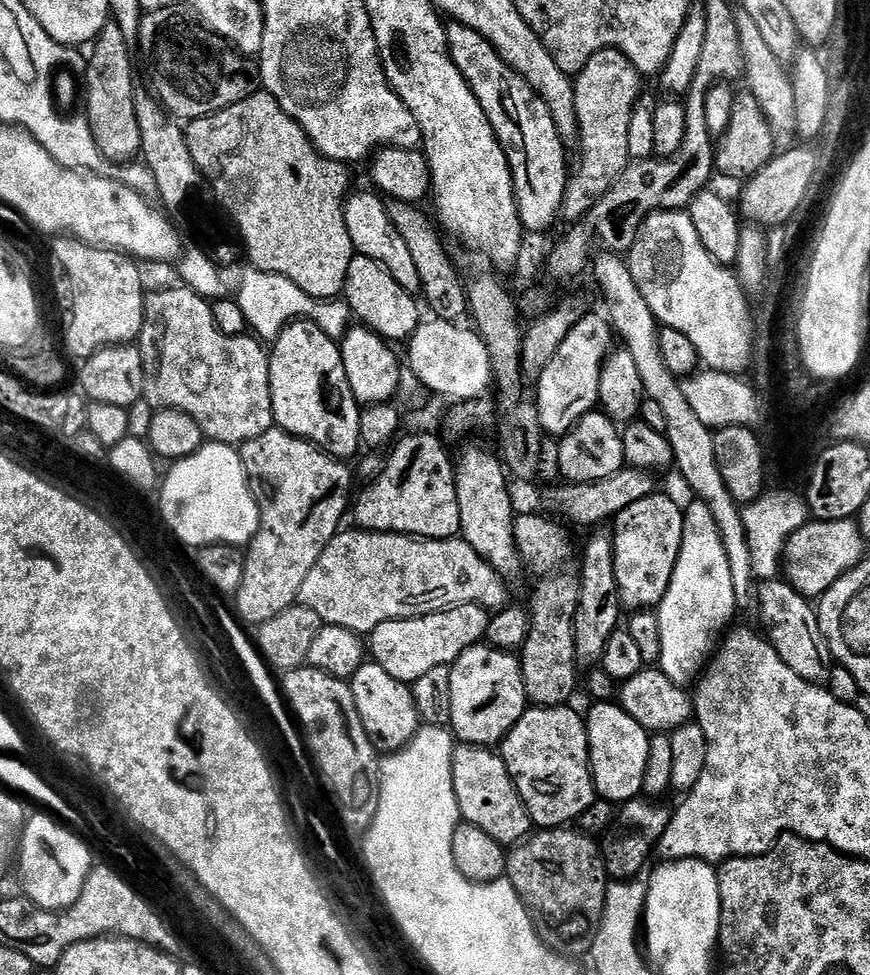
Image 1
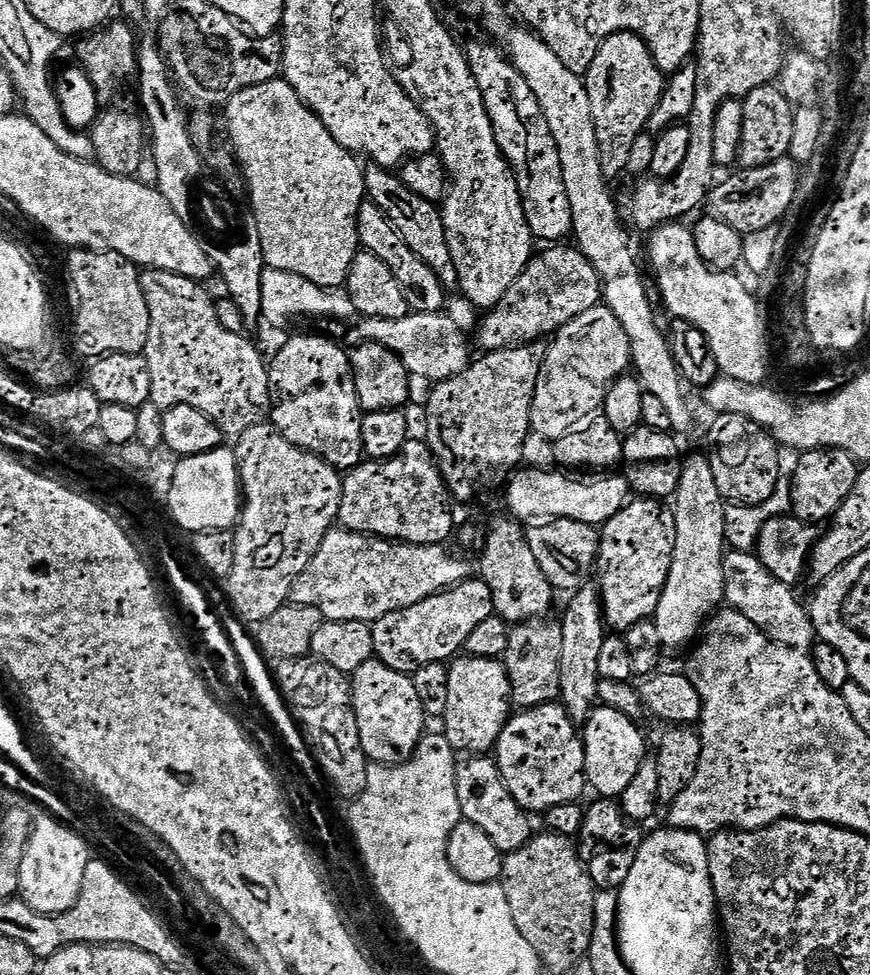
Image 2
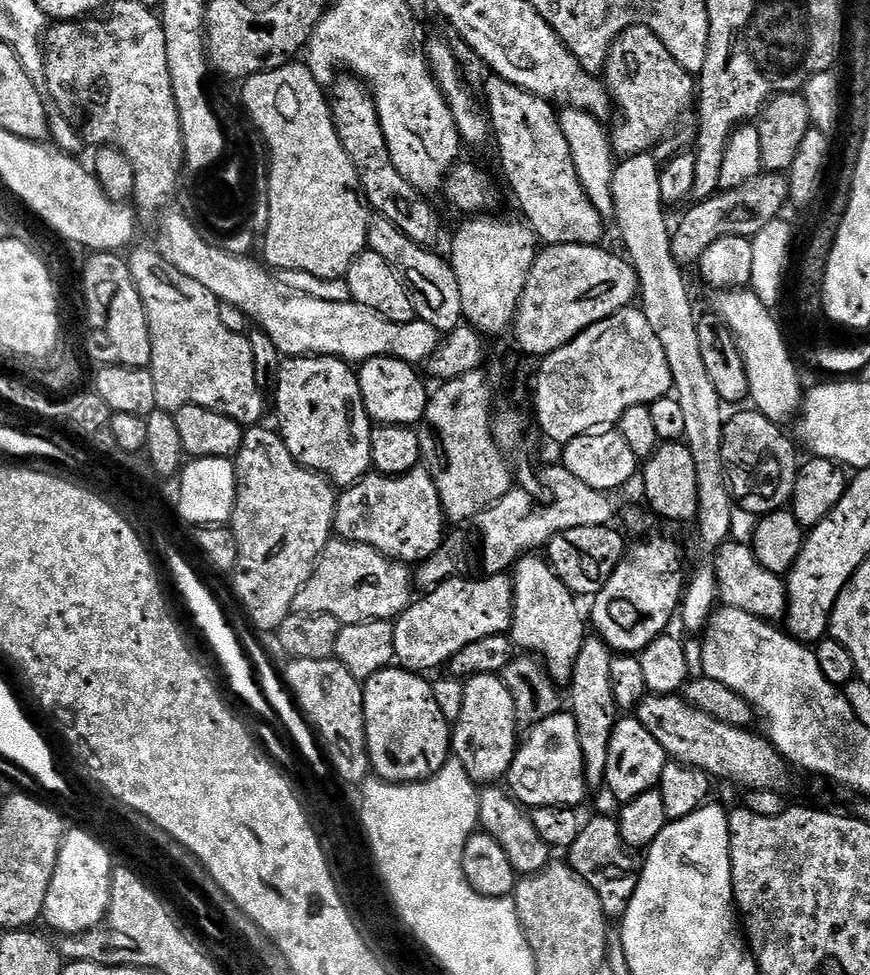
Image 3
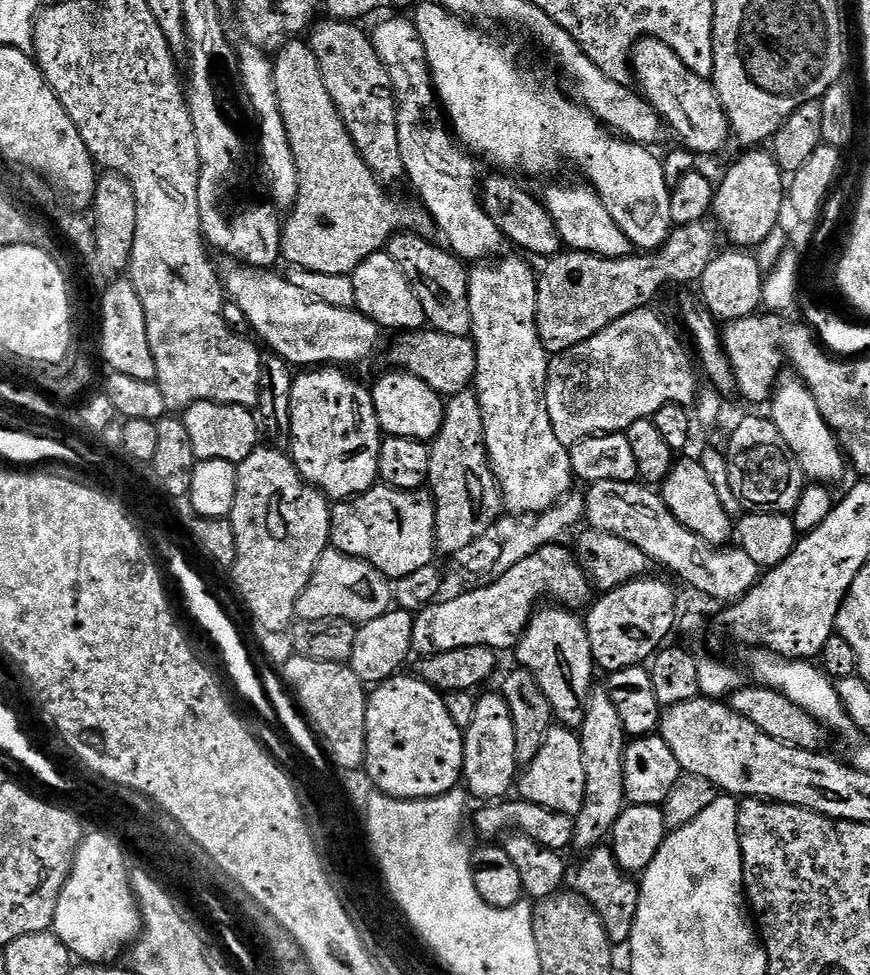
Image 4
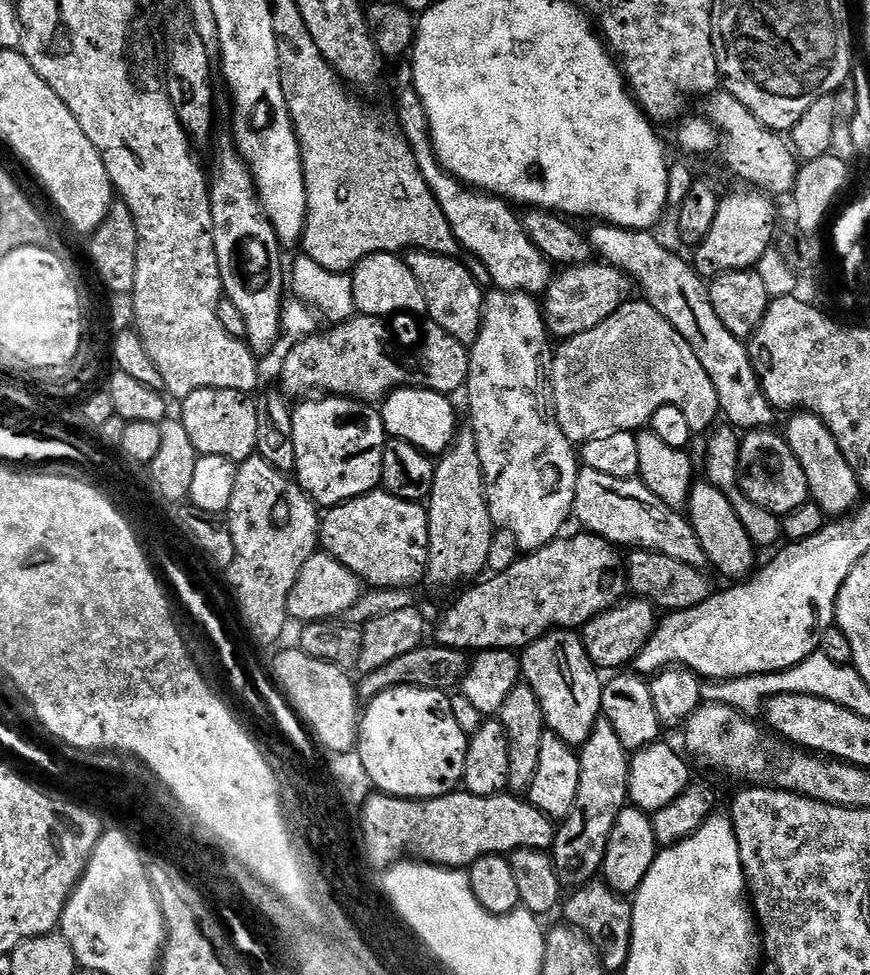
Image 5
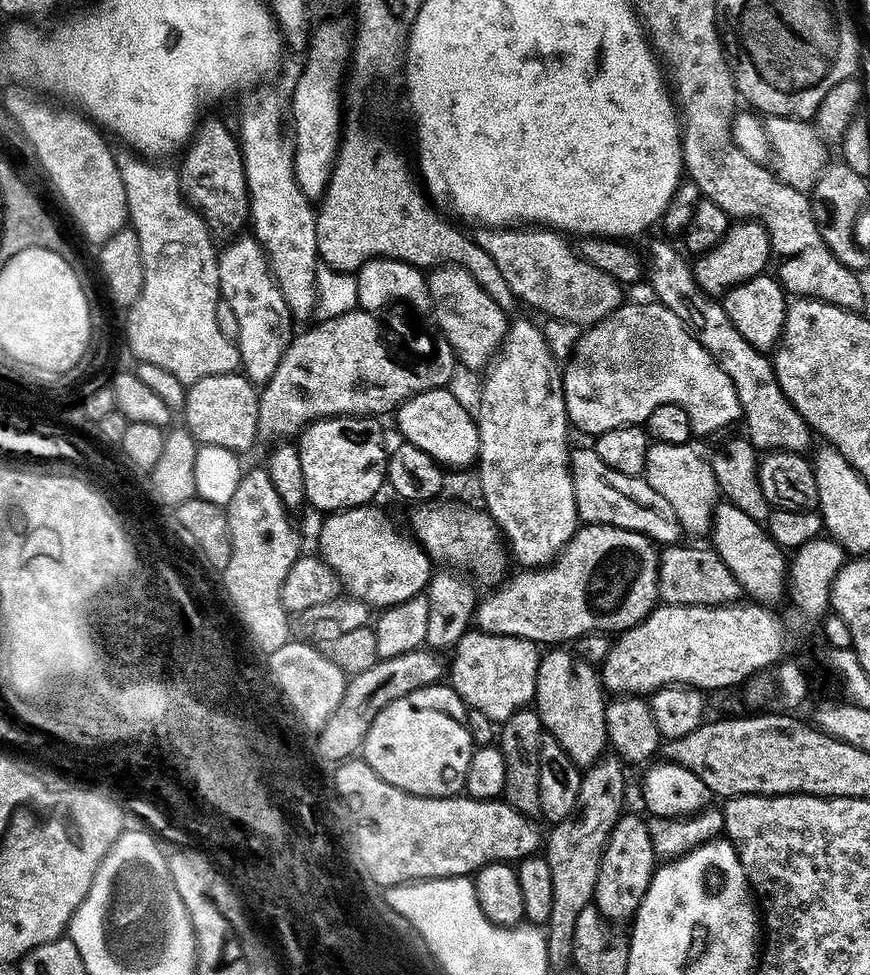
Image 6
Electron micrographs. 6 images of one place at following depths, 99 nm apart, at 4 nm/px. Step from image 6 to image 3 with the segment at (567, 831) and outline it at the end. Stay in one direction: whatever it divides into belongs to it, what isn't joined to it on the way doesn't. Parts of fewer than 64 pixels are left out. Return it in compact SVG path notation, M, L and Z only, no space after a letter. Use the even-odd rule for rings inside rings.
M592 634L584 641L581 653L573 666L570 683L572 705L570 711L578 726L578 742L582 742L584 782L589 789L605 787L606 766L610 756L610 738L616 729L618 709L614 702L614 690L610 686L610 662L613 653L599 636Z

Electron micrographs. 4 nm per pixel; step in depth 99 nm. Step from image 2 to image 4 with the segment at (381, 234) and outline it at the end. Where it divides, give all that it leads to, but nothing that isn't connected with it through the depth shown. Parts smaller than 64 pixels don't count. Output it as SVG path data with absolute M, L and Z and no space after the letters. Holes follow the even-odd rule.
M401 230L389 238L386 251L390 258L394 258L394 262L398 262L402 274L406 274L414 286L414 294L418 294L418 302L422 302L422 310L426 310L428 324L442 334L469 335L472 331L468 297L469 269L465 261L447 247L432 242L431 239L417 236L415 232Z

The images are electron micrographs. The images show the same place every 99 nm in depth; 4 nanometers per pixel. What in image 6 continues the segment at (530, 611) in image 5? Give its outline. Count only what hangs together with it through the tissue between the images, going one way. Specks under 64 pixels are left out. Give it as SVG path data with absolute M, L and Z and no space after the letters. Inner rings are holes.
M590 524L581 527L555 561L543 568L524 570L512 581L501 583L479 601L475 627L491 636L509 636L534 642L538 646L568 646L583 636L623 634L637 628L661 603L660 552L648 536L614 526Z

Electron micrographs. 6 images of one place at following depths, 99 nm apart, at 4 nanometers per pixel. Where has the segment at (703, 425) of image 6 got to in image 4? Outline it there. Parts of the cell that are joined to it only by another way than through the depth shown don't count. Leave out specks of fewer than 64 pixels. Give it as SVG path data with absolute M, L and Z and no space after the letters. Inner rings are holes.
M651 307L639 308L618 318L606 330L578 342L565 352L557 352L548 360L548 375L542 381L544 405L550 414L550 426L558 434L558 442L573 445L588 436L604 433L627 433L636 420L647 420L667 404L691 405L698 395L696 376L664 320Z

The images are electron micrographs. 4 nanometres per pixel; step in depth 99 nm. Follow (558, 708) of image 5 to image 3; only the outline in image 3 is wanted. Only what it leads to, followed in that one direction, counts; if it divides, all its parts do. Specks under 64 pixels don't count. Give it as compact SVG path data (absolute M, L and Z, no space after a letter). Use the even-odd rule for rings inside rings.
M527 554L516 561L512 568L512 624L509 628L513 645L521 651L536 655L543 662L553 681L560 686L572 681L574 662L588 636L586 618L580 614L577 597L557 578L556 572L545 559Z

